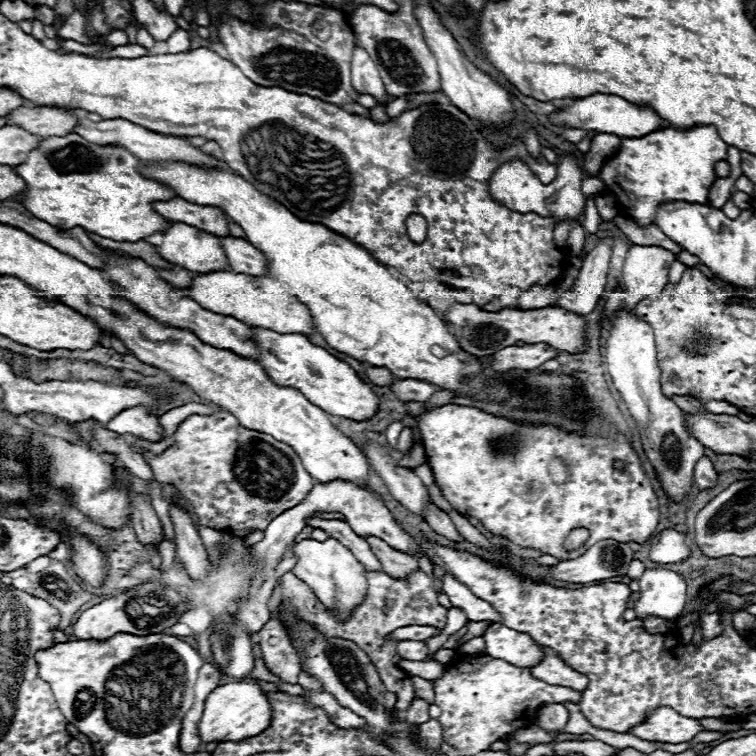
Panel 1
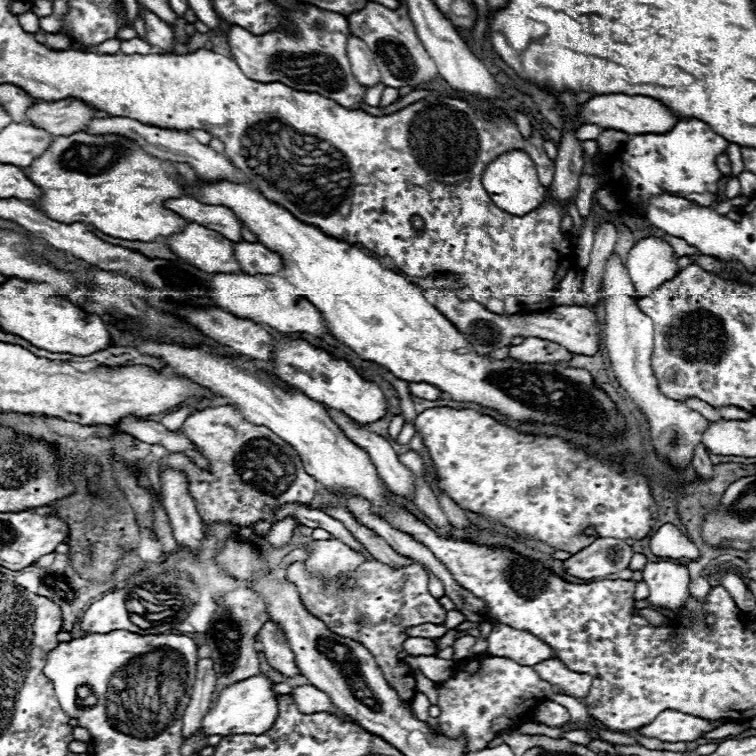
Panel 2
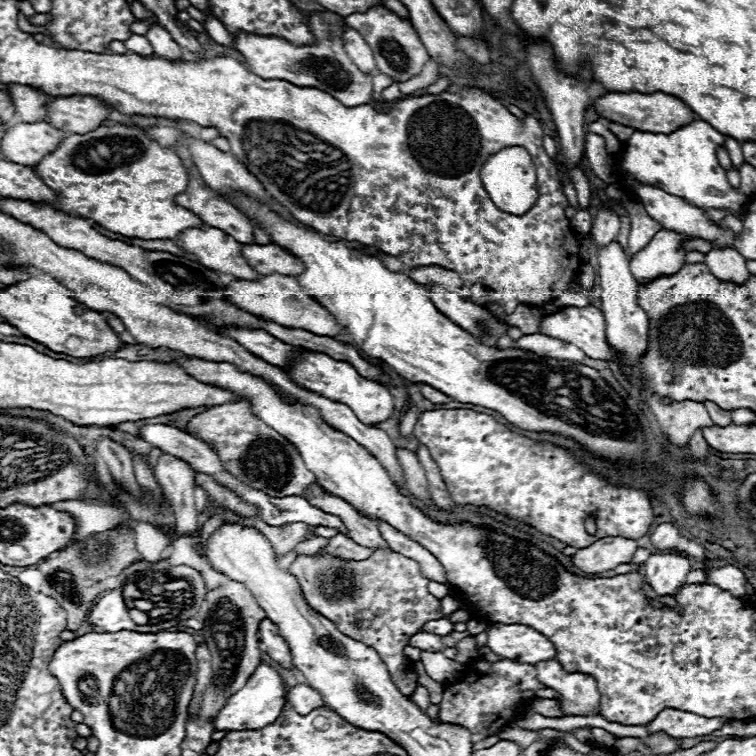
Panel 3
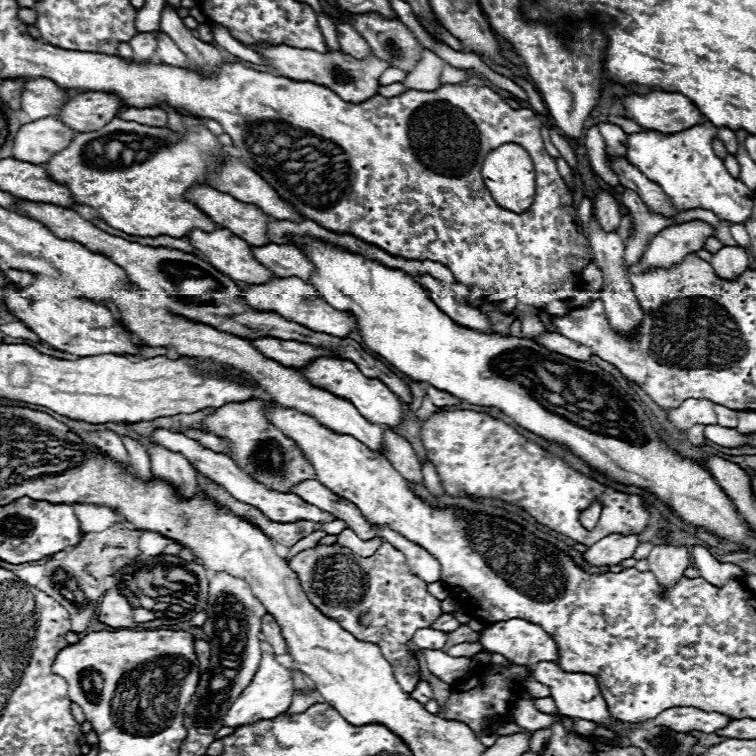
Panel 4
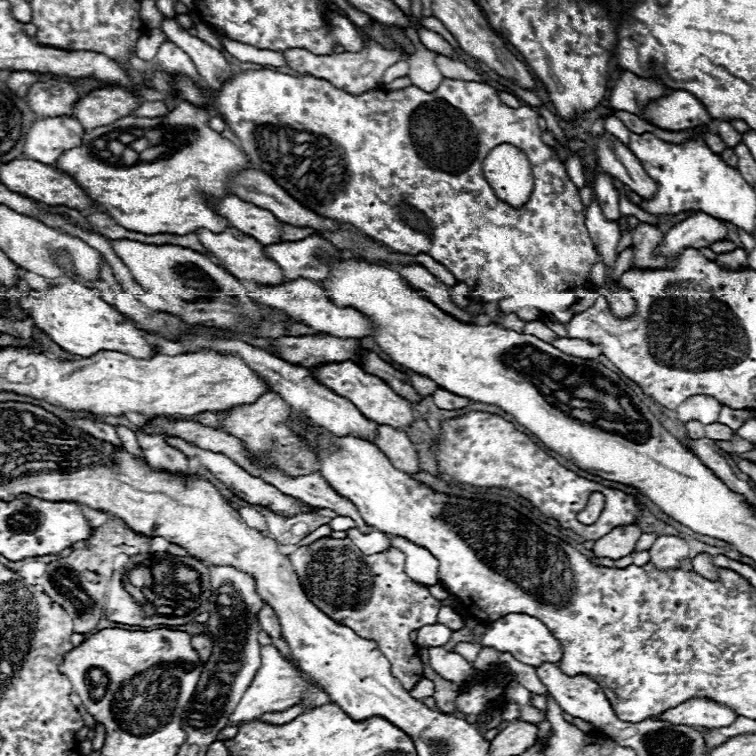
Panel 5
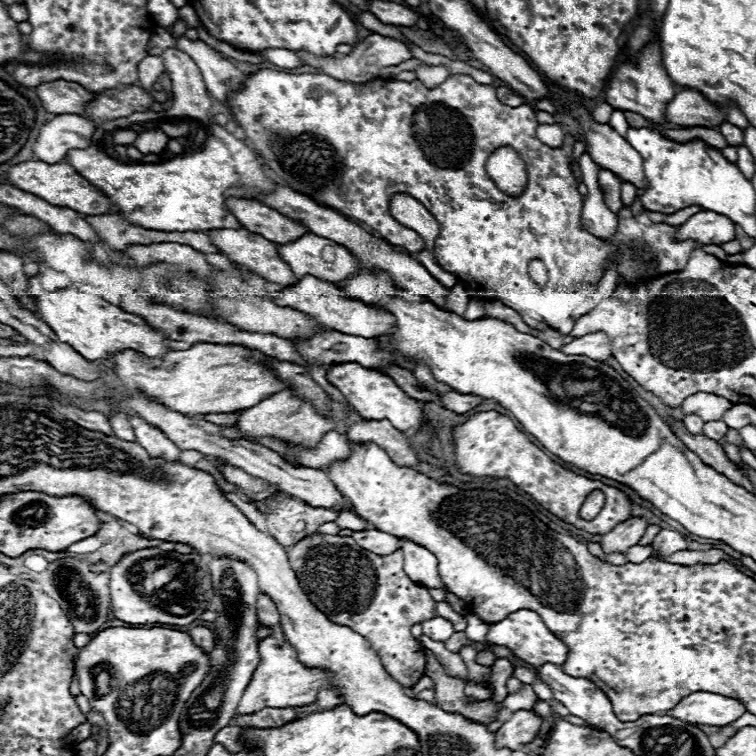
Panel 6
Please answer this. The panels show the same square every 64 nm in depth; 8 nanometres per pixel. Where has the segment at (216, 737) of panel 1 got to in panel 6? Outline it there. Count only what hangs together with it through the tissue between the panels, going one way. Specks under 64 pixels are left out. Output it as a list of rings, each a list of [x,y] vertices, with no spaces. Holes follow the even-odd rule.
[[[272,636],[258,642],[258,654],[260,664],[252,674],[250,684],[246,686],[240,704],[236,708],[238,714],[256,714],[256,710],[262,708],[286,708],[286,706],[304,706],[316,700],[316,694],[320,688],[332,690],[330,674],[322,670],[308,670],[304,664],[298,662],[294,648],[284,640],[278,642]]]

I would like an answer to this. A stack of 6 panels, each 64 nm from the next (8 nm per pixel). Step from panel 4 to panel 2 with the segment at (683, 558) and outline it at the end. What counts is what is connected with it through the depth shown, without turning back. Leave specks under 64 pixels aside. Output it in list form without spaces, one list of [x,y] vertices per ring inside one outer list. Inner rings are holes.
[[[674,560],[648,562],[642,572],[642,580],[650,592],[646,602],[654,608],[664,608],[676,614],[690,596],[688,570]]]

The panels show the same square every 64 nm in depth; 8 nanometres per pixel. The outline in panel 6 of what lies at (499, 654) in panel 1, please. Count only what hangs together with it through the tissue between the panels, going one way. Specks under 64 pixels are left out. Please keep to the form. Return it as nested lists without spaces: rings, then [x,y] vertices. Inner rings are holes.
[[[518,610],[518,612],[512,612],[508,614],[504,620],[500,622],[494,622],[488,630],[488,636],[486,640],[490,644],[496,644],[496,646],[504,646],[508,648],[516,658],[532,664],[532,666],[542,666],[542,664],[558,664],[562,666],[564,660],[566,660],[566,654],[568,654],[568,648],[562,640],[558,640],[542,622],[542,618],[532,612],[532,610]]]

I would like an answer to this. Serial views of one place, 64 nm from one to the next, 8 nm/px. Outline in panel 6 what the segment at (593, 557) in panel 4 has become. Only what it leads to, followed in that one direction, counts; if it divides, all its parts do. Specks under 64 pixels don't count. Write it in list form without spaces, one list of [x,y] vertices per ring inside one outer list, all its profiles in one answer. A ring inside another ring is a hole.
[[[628,518],[626,522],[620,522],[608,534],[602,536],[600,546],[602,546],[604,554],[610,554],[610,552],[626,554],[628,548],[638,544],[642,534],[646,532],[646,526],[648,524],[644,518]]]

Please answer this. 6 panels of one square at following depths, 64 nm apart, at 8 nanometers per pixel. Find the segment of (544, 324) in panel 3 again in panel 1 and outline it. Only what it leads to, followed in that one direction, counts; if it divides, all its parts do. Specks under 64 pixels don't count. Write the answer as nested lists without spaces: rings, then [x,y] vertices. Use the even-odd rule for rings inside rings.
[[[454,304],[444,318],[452,322],[452,332],[456,334],[460,346],[476,356],[488,356],[494,354],[506,346],[514,346],[516,342],[524,344],[536,344],[544,342],[556,350],[566,352],[584,352],[586,340],[584,340],[584,318],[576,316],[572,312],[560,310],[560,308],[538,308],[538,310],[516,310],[516,308],[504,308],[500,312],[484,312],[476,304]]]

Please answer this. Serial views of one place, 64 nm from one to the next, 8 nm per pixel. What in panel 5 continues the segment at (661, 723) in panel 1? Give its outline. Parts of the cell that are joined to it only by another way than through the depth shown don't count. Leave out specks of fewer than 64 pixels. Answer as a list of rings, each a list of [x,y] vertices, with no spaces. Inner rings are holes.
[[[688,700],[676,708],[668,708],[658,718],[676,726],[702,726],[708,730],[716,730],[722,726],[730,726],[736,720],[736,714],[710,700]]]

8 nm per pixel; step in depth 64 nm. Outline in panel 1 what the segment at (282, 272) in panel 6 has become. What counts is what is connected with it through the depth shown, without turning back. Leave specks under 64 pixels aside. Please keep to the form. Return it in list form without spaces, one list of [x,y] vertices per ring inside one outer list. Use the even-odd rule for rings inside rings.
[[[182,222],[170,224],[160,232],[162,242],[156,246],[156,252],[162,260],[184,266],[192,272],[216,272],[230,270],[226,254],[218,244],[218,236],[200,232]]]

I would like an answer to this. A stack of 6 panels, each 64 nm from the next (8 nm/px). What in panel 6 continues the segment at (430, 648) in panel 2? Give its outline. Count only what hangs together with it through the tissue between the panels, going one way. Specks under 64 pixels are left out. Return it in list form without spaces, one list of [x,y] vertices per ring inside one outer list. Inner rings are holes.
[[[436,616],[436,618],[426,620],[422,624],[422,634],[436,640],[436,642],[446,642],[454,634],[454,628],[452,628],[452,624],[448,620]]]

